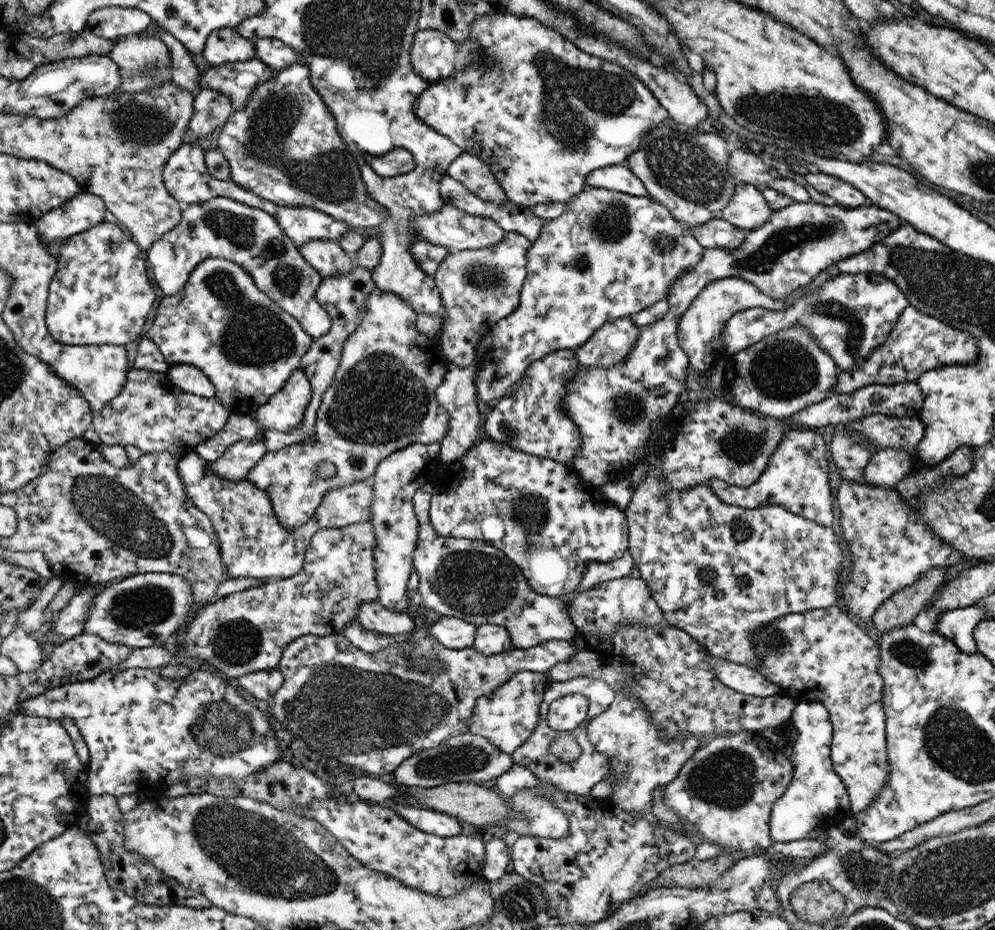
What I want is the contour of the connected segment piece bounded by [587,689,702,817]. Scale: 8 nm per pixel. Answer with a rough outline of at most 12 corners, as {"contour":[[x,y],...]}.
{"contour":[[618,691],[588,740],[620,777],[611,799],[651,817],[652,792],[702,737],[658,739],[642,699]]}

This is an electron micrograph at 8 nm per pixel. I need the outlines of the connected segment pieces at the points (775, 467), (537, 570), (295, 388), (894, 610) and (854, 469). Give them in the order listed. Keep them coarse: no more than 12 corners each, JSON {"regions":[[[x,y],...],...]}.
{"regions":[[[822,431],[783,435],[747,487],[708,487],[744,510],[780,506],[831,527]],[[490,439],[439,472],[443,537],[570,596],[629,546],[569,465]],[[298,369],[252,417],[278,434],[302,426],[313,387]],[[922,573],[874,612],[881,632],[909,625],[946,580]],[[836,425],[830,449],[840,477],[863,485],[876,450]]]}

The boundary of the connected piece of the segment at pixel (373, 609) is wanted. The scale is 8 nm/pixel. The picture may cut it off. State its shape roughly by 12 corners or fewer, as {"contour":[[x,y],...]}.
{"contour":[[378,600],[362,602],[358,622],[378,634],[411,641],[414,619]]}

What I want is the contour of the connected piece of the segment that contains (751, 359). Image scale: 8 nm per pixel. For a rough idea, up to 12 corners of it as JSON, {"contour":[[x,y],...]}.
{"contour":[[804,325],[737,352],[735,404],[789,419],[841,371]]}

